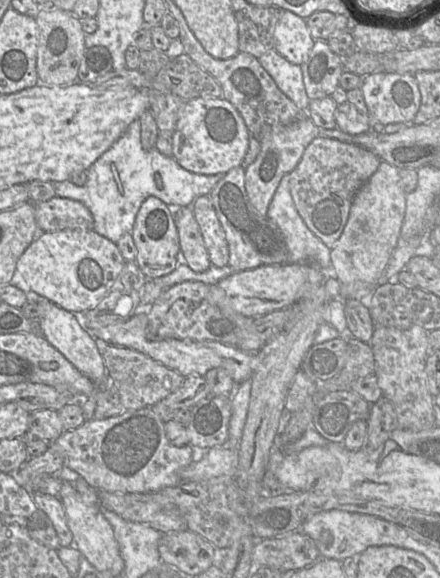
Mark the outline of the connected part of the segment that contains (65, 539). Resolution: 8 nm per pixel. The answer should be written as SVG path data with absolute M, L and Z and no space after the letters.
M41 492L32 493L32 497L52 521L61 547L74 546L74 537L68 527L65 509L59 497Z

